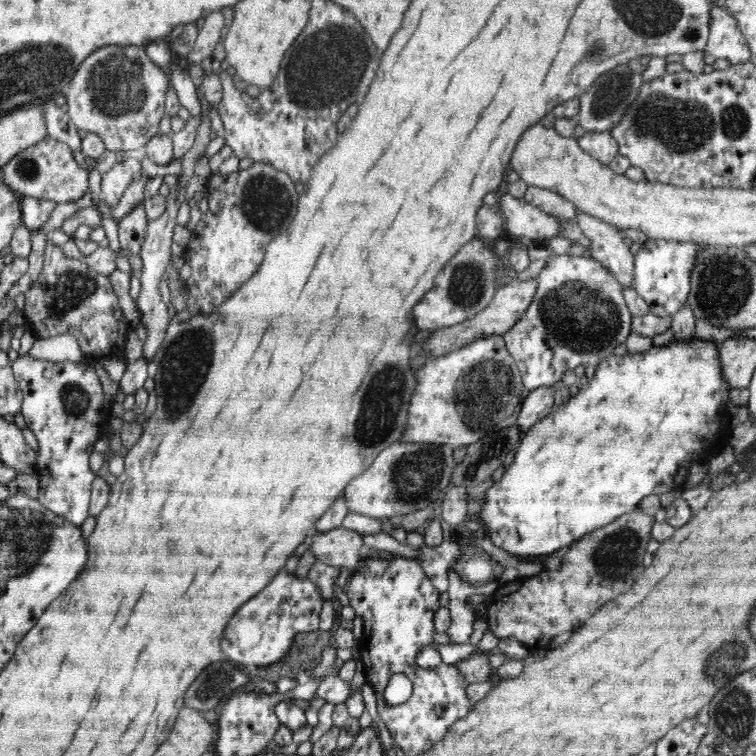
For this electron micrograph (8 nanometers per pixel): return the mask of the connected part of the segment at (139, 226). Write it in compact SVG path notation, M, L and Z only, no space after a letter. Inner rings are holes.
M136 205L131 212L117 222L119 243L127 254L139 254L148 226L144 205Z

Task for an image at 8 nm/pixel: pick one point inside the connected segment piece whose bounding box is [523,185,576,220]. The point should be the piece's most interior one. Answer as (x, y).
(551, 203)

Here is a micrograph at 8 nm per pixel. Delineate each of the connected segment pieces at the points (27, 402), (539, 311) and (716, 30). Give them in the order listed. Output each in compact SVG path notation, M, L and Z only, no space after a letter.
M30 355L13 356L12 372L23 393L22 416L28 429L38 439L36 474L40 480L37 498L46 509L80 527L89 516L91 486L96 478L90 463L91 455L102 435L107 413L115 405L106 399L101 380L94 369L84 362L52 362Z
M551 254L536 278L537 287L531 303L518 322L501 336L519 368L524 388L529 392L538 387L552 386L561 380L566 370L602 362L606 356L623 350L626 338L632 333L632 314L624 301L622 285L601 262L593 257Z
M713 5L711 8L705 51L716 59L730 61L731 65L750 62L752 52L738 27L738 21L722 5Z

